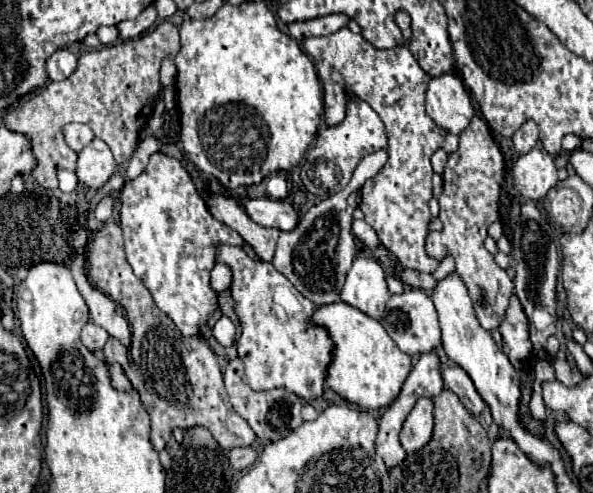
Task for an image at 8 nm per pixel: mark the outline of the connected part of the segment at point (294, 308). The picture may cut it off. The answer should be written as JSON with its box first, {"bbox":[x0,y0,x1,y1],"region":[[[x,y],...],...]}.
{"bbox":[215,243,333,401],"region":[[[219,243],[215,247],[215,261],[229,265],[233,275],[229,289],[241,321],[237,357],[245,365],[251,389],[271,391],[285,387],[305,401],[319,397],[325,387],[325,371],[331,363],[333,343],[325,329],[313,325],[309,329],[309,317],[317,305],[303,297],[271,263],[247,257],[241,247]]]}

